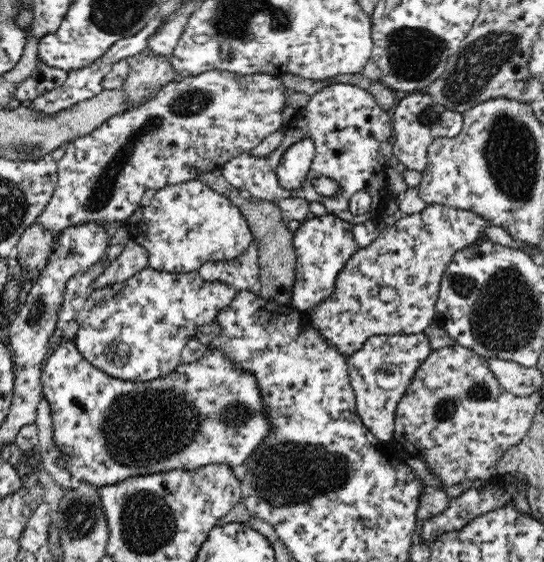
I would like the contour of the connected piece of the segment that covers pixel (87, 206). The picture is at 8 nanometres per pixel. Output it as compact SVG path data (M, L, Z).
M227 70L208 72L181 78L163 86L141 105L111 116L89 134L66 143L62 158L56 162L57 182L49 205L36 222L49 232L59 234L67 226L94 220L111 226L126 222L140 207L139 202L148 189L159 191L165 186L197 179L202 172L221 168L227 160L253 150L269 134L283 126L283 112L289 105L290 90L280 77L272 74L240 75Z

